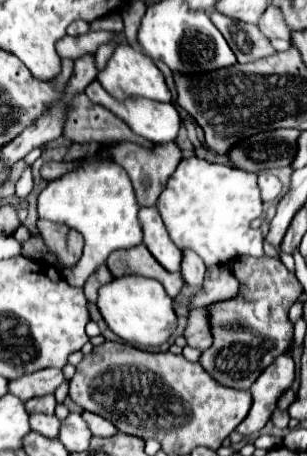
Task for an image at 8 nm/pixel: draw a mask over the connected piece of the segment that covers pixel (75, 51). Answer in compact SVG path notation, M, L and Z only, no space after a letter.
M89 31L87 35L79 35L79 37L69 37L69 35L63 37L63 39L55 45L55 49L57 49L57 55L59 55L59 57L77 59L79 55L97 51L99 45L109 43L109 41L113 41L113 39L117 39L119 43L123 43L121 37L115 35L115 33L111 33L111 31Z

